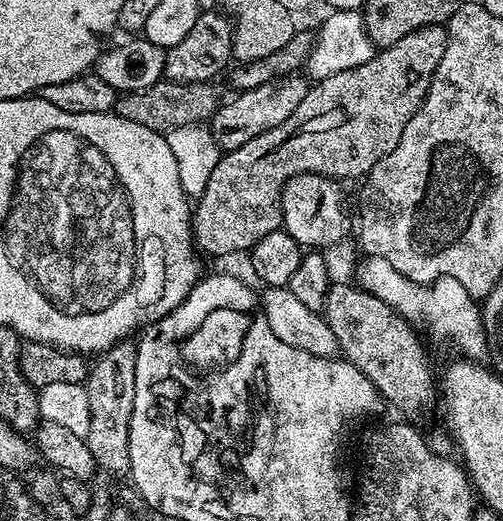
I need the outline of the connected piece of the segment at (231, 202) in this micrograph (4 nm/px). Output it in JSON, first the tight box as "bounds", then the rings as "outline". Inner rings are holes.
{"bounds":[191,24,447,256],"outline":[[[434,24],[428,28],[413,30],[409,34],[405,34],[405,38],[393,42],[393,46],[378,49],[375,56],[369,58],[369,62],[365,62],[365,66],[357,66],[353,70],[341,70],[341,74],[333,74],[324,80],[314,81],[308,87],[305,98],[301,98],[301,106],[297,106],[297,110],[293,110],[293,114],[289,114],[289,118],[285,118],[285,122],[281,122],[281,126],[277,126],[273,130],[265,130],[261,134],[257,134],[257,138],[249,138],[249,142],[245,142],[245,146],[237,146],[236,148],[224,151],[216,159],[213,170],[207,179],[207,184],[198,193],[197,199],[199,199],[199,205],[196,203],[193,208],[191,235],[195,241],[196,249],[200,253],[208,252],[211,256],[227,256],[230,252],[246,253],[257,242],[261,242],[261,238],[265,238],[265,234],[273,234],[280,231],[283,227],[283,215],[281,214],[279,193],[282,192],[287,180],[297,174],[312,172],[318,176],[330,176],[339,182],[344,182],[343,180],[349,179],[350,176],[359,176],[358,178],[366,177],[367,173],[373,170],[373,166],[377,166],[377,162],[381,162],[381,158],[385,158],[391,153],[393,146],[397,146],[397,142],[401,142],[401,130],[405,130],[409,118],[413,118],[413,114],[417,114],[421,102],[426,98],[433,74],[445,54],[446,45],[447,30],[442,24]]]}

